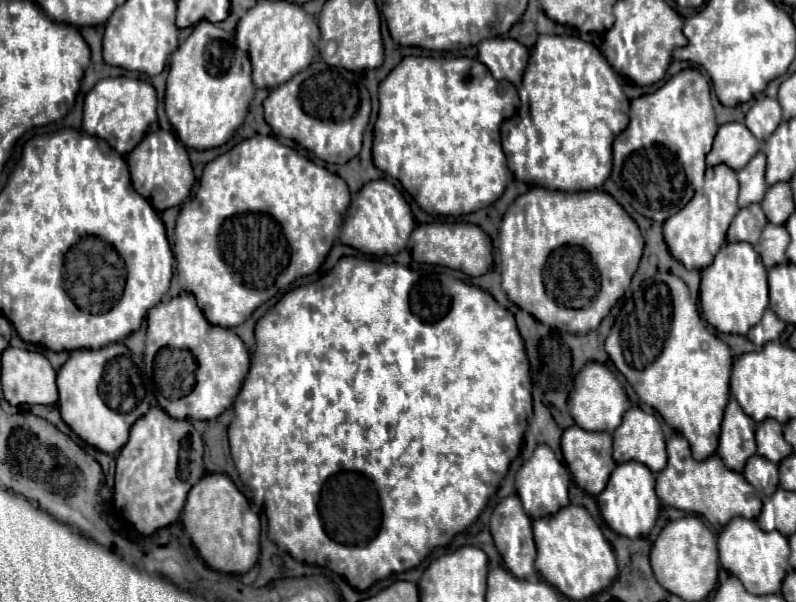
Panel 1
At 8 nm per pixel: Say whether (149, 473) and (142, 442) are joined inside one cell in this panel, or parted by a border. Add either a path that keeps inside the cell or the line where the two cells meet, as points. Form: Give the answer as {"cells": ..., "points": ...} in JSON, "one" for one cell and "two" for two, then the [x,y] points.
{"cells":"one","points":[[160,454]]}

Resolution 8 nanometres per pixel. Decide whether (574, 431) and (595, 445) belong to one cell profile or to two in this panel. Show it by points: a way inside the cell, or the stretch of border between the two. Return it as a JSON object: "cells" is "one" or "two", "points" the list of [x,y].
{"cells":"one","points":[[586,437]]}

